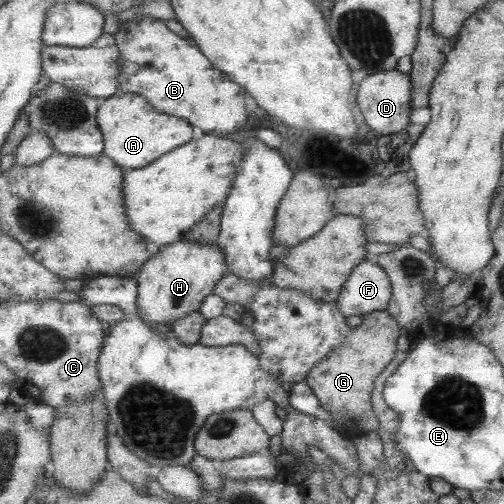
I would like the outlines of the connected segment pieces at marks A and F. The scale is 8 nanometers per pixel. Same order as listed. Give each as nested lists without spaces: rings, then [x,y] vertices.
[[[118,92],[101,101],[98,123],[104,132],[104,153],[126,171],[149,166],[161,156],[193,140],[193,126],[188,120],[159,112],[144,96],[137,93]]]
[[[373,258],[361,262],[347,280],[337,301],[345,316],[364,317],[385,311],[392,300],[392,281]]]

